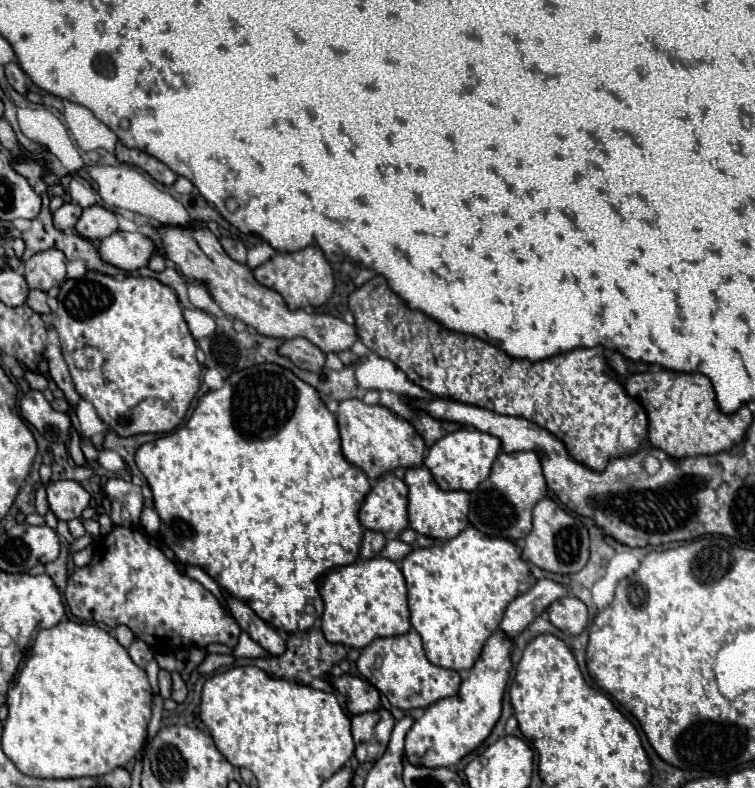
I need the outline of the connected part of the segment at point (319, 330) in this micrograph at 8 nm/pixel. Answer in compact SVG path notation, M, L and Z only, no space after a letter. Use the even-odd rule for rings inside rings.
M163 226L157 232L161 234L161 238L167 246L167 258L171 262L175 262L179 272L185 274L187 278L201 280L209 288L211 296L215 298L215 302L227 316L245 322L249 328L255 328L263 336L273 336L273 338L283 338L283 340L303 336L303 338L311 340L313 344L317 344L325 354L329 354L329 352L337 354L337 352L349 350L355 344L355 340L357 340L355 326L343 322L341 318L329 316L329 314L307 314L301 308L289 310L279 292L259 284L253 278L253 270L249 266L239 264L229 258L225 254L225 250L221 248L219 240L207 228Z

